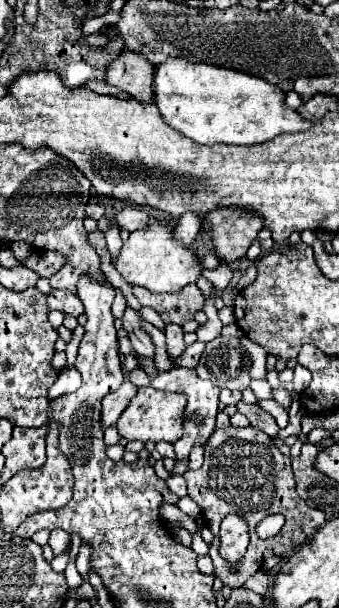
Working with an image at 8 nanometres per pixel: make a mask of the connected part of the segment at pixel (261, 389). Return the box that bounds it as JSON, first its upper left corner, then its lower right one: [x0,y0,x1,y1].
[250,380,272,399]

